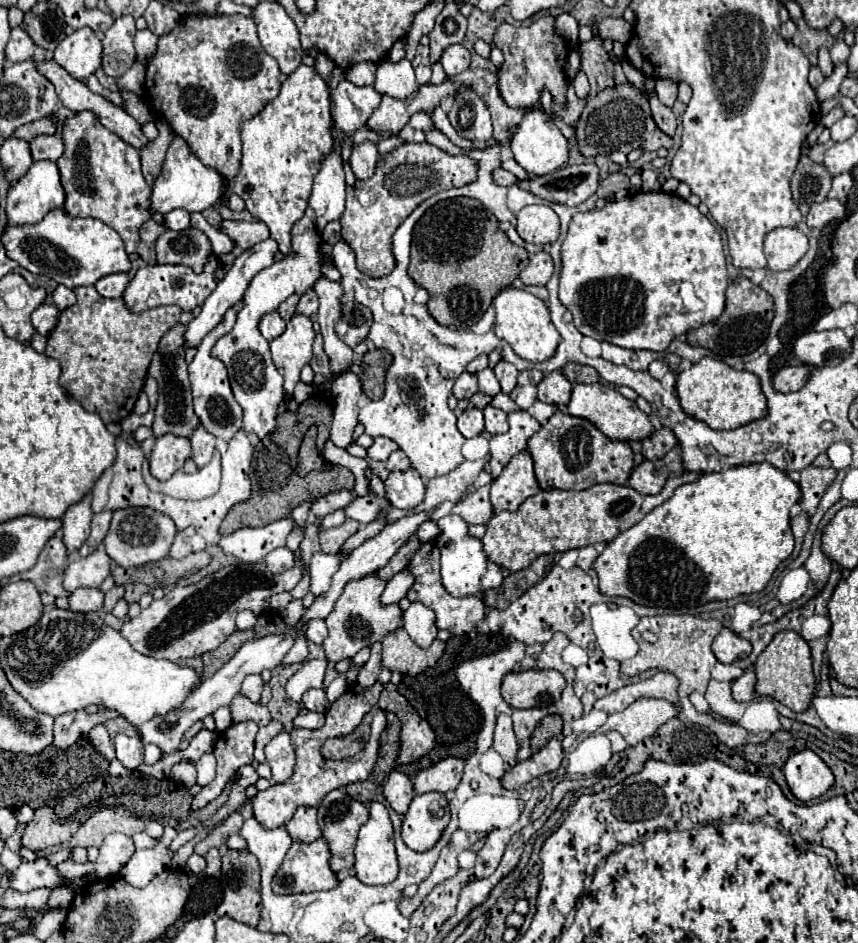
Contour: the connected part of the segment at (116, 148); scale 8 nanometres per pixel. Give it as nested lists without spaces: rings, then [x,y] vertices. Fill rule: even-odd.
[[[78,112],[62,124],[62,140],[66,144],[64,154],[56,162],[60,168],[62,184],[66,190],[64,210],[70,216],[98,218],[114,228],[124,240],[126,252],[136,252],[140,242],[140,226],[150,220],[148,192],[142,170],[140,154],[134,146],[106,130],[92,112]]]

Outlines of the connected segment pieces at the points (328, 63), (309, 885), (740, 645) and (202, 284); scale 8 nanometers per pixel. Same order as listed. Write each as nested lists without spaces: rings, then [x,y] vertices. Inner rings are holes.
[[[318,54],[316,56],[316,66],[314,66],[314,70],[328,82],[330,78],[332,78],[332,70],[334,70],[334,64],[332,64],[332,60],[328,60],[328,56],[324,56],[324,54]]]
[[[318,838],[312,844],[292,842],[282,866],[272,880],[272,890],[276,894],[330,890],[338,884],[338,880],[328,862],[330,850],[324,838]]]
[[[724,628],[712,644],[712,652],[718,658],[718,662],[736,662],[748,656],[748,652],[752,652],[752,646],[748,644],[748,640],[740,638],[738,634],[734,634],[732,630]]]
[[[214,254],[208,256],[208,262],[200,274],[196,274],[192,268],[184,264],[154,264],[154,266],[142,266],[134,274],[134,278],[128,282],[124,290],[124,302],[132,312],[142,312],[148,308],[164,306],[164,304],[176,304],[182,310],[192,312],[196,306],[202,306],[204,300],[214,292],[218,278],[218,258]]]

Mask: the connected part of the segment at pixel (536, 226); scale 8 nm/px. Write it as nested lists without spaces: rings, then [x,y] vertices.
[[[546,204],[524,206],[516,218],[518,218],[516,230],[522,240],[530,244],[542,244],[542,246],[558,240],[560,220],[550,206]]]

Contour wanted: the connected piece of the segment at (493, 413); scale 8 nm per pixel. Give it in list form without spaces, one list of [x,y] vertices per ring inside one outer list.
[[[486,406],[484,408],[484,420],[486,420],[486,430],[490,434],[504,434],[508,432],[508,414],[494,408],[494,406]]]

